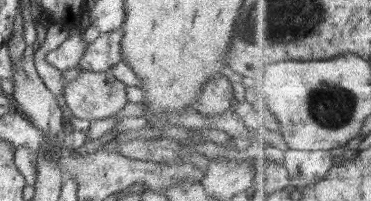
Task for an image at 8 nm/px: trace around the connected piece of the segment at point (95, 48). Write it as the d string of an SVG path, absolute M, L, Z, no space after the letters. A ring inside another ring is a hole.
M115 30L111 33L100 34L95 41L90 42L80 58L79 67L84 71L109 71L109 69L120 62L125 62L121 53L121 39L124 30Z

